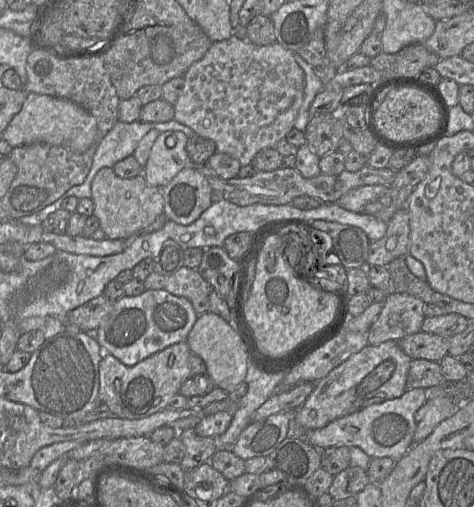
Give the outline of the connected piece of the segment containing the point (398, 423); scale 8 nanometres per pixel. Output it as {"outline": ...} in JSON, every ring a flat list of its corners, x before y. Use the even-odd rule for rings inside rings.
{"outline":[[423,388,406,389,402,396,388,400,379,404,370,405,362,410,351,413,347,416,338,418,326,426,318,429,303,429,296,424,296,412,295,421,293,422,293,435,294,438,299,438,307,441,314,447,325,450,329,447,359,447,371,458,390,457,397,461,402,458,409,449,413,446,413,437,416,430,415,413,422,407,427,401,427,391]]}

